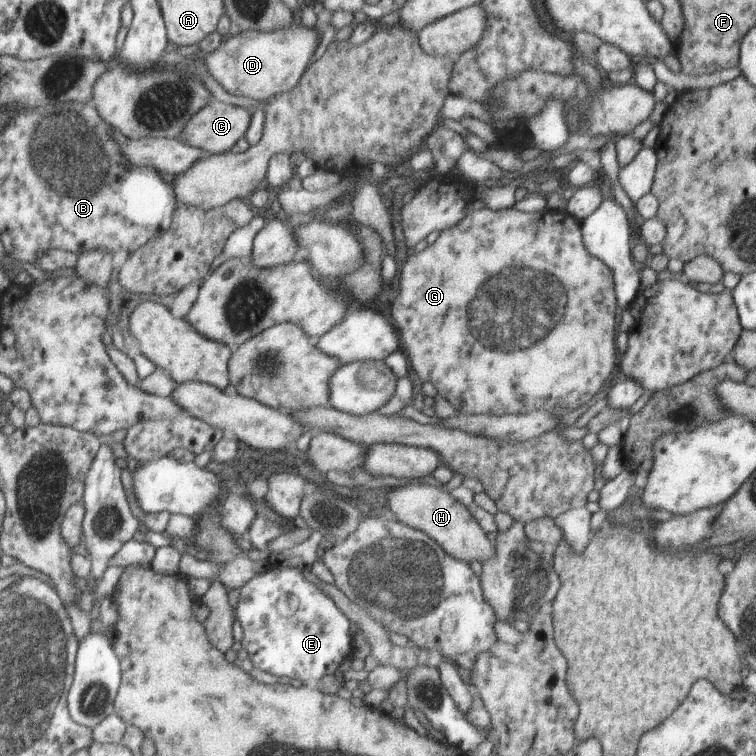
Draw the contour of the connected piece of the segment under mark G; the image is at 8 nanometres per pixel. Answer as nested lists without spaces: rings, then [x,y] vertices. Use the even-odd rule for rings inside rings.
[[[514,207],[497,211],[489,208],[472,210],[454,226],[442,231],[437,240],[432,245],[428,245],[422,252],[411,251],[405,263],[400,268],[400,292],[398,292],[390,310],[392,320],[396,324],[394,326],[400,332],[398,338],[401,338],[402,348],[405,349],[402,353],[406,356],[408,365],[411,366],[419,379],[422,382],[430,382],[459,412],[508,416],[508,414],[528,414],[529,412],[536,412],[536,410],[545,410],[554,416],[564,416],[582,404],[590,402],[602,388],[602,384],[610,378],[610,374],[614,372],[618,360],[616,358],[616,339],[619,309],[612,270],[602,260],[588,254],[582,240],[582,232],[580,232],[580,221],[572,218],[565,211],[556,210],[554,212],[554,210],[542,209],[534,212],[523,212]]]

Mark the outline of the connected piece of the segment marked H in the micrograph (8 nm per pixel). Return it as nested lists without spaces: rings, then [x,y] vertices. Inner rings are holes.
[[[406,484],[400,488],[391,488],[386,494],[386,504],[398,521],[425,532],[448,556],[460,562],[471,564],[478,561],[483,565],[496,554],[496,546],[488,540],[487,533],[468,512],[468,507],[456,502],[446,489],[438,490],[438,486],[432,484]]]

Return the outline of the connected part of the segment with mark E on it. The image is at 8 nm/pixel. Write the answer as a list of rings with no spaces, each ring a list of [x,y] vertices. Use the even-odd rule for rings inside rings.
[[[269,565],[264,574],[254,576],[240,588],[238,600],[234,615],[243,628],[241,648],[248,653],[253,668],[270,672],[278,678],[298,678],[310,684],[318,682],[322,676],[334,675],[342,662],[352,656],[351,620],[336,608],[332,597],[324,590],[320,592],[320,586],[316,586],[307,572],[299,568],[276,568]]]

